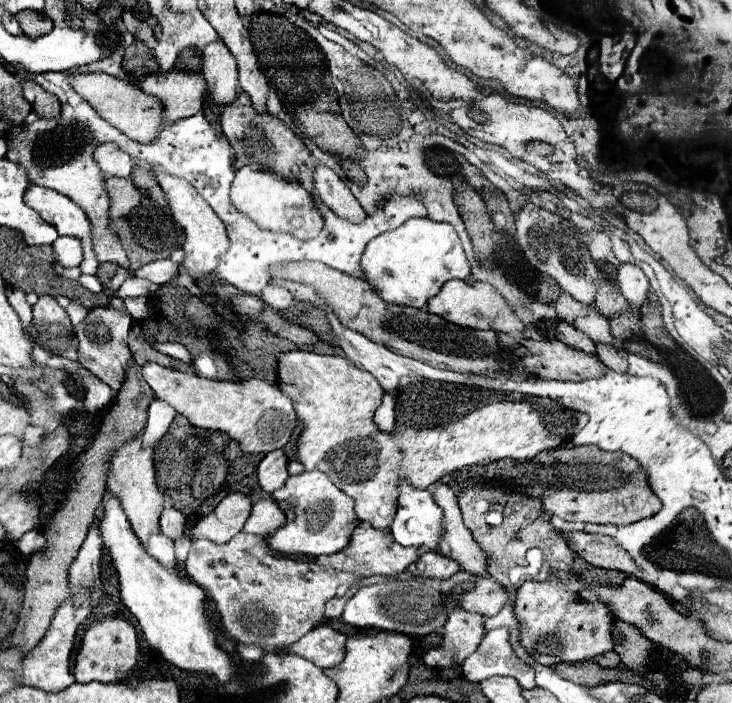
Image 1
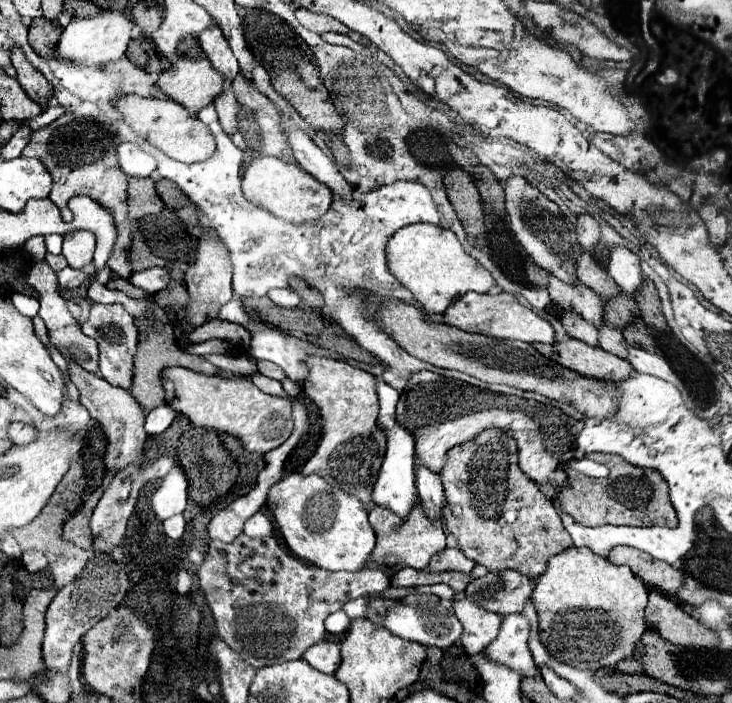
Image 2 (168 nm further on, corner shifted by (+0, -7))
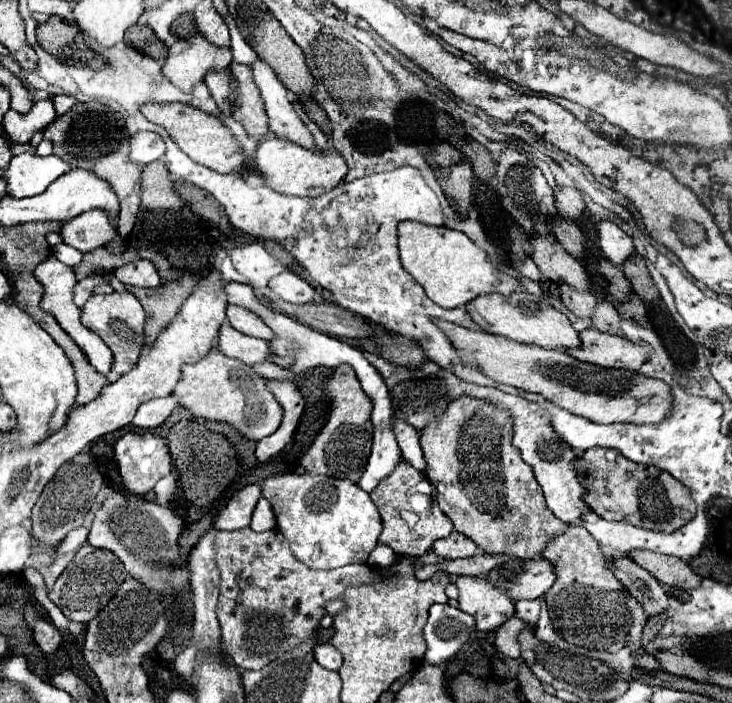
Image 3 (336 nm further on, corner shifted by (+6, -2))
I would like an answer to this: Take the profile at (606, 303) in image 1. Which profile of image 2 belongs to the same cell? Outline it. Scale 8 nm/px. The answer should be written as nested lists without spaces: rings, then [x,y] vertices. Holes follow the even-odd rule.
[[[582,251],[578,257],[576,275],[584,285],[594,289],[602,299],[610,299],[618,295],[620,287],[614,283],[614,279],[610,279],[608,271],[594,261],[594,257],[588,251]]]

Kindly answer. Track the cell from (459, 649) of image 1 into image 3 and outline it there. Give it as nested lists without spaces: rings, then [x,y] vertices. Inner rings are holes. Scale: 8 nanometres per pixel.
[[[460,576],[456,586],[460,590],[458,608],[472,614],[478,632],[492,632],[514,616],[514,602],[502,590],[488,586],[482,576]]]

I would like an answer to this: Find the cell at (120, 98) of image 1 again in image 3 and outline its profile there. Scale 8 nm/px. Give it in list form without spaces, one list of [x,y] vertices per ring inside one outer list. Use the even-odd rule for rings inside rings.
[[[166,102],[166,104],[144,104],[140,106],[140,112],[146,120],[164,126],[170,134],[170,138],[178,144],[178,148],[188,154],[196,164],[202,164],[206,168],[212,168],[216,172],[232,172],[240,170],[244,166],[244,154],[238,150],[234,136],[230,130],[216,118],[210,116],[194,106],[180,104],[180,102]]]

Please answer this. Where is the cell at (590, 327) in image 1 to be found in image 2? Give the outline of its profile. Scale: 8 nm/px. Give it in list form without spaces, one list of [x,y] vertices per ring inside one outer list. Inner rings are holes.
[[[548,273],[548,293],[554,303],[558,303],[562,309],[574,309],[584,319],[600,327],[604,323],[602,319],[602,297],[590,291],[584,283],[564,283],[552,273]]]

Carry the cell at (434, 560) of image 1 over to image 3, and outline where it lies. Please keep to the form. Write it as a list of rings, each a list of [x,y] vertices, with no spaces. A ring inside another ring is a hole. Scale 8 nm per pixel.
[[[452,530],[450,536],[438,540],[432,550],[436,552],[436,556],[444,558],[444,560],[454,560],[454,558],[470,558],[476,554],[476,546],[472,540],[464,538],[460,532]]]

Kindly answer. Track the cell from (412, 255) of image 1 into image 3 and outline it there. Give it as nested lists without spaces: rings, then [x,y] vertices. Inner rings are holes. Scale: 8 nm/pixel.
[[[406,220],[398,224],[398,248],[404,270],[424,288],[426,296],[442,308],[464,306],[480,294],[498,292],[508,296],[520,290],[516,278],[500,272],[484,254],[484,250],[480,250],[468,240],[466,234],[458,230]]]

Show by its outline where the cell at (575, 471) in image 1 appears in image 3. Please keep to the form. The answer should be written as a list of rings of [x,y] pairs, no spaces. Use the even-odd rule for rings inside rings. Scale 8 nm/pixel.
[[[590,448],[578,460],[574,460],[578,480],[586,488],[582,500],[594,514],[604,520],[624,520],[632,526],[656,532],[674,532],[692,518],[692,500],[688,498],[688,490],[680,488],[676,478],[654,466],[636,464],[624,458],[620,452],[616,454],[614,462],[608,462],[606,452],[606,448]]]

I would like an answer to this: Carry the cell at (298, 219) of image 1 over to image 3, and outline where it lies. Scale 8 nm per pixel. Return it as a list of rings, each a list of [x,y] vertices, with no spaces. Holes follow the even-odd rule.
[[[268,138],[258,144],[256,158],[252,160],[254,172],[258,172],[264,180],[264,186],[270,190],[284,194],[284,196],[310,196],[316,198],[320,194],[330,192],[336,188],[344,174],[346,174],[346,164],[344,160],[334,154],[334,152],[318,152],[312,154],[292,142],[284,142],[280,138]]]

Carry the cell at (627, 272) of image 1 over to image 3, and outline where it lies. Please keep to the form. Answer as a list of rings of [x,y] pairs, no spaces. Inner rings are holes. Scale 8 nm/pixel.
[[[602,220],[598,224],[598,236],[600,236],[598,240],[600,250],[608,258],[608,262],[612,262],[614,266],[624,266],[628,256],[634,252],[632,238],[610,220]]]

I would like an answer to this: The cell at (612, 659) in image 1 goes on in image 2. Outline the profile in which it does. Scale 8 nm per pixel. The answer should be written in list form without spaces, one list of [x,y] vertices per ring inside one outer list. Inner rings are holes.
[[[630,657],[630,659],[620,661],[620,663],[616,665],[616,669],[618,669],[618,671],[622,671],[622,673],[640,673],[640,671],[642,671],[642,663],[640,663],[638,659]]]

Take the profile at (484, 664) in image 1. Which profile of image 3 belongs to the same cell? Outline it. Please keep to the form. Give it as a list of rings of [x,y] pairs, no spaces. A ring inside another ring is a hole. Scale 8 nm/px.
[[[540,600],[516,602],[514,618],[520,618],[526,626],[534,626],[538,622],[538,614],[540,614]]]

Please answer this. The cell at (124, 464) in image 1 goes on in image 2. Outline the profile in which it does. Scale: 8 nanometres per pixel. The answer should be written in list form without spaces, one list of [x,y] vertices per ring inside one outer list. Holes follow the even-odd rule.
[[[68,361],[68,375],[70,375],[70,381],[80,391],[80,403],[88,409],[91,418],[100,423],[100,427],[104,429],[104,433],[108,437],[108,447],[106,447],[106,457],[104,457],[106,469],[118,471],[118,469],[124,469],[128,463],[138,463],[142,459],[144,445],[146,445],[144,411],[138,405],[138,401],[130,395],[130,391],[110,385],[106,379],[84,371],[74,361]]]

